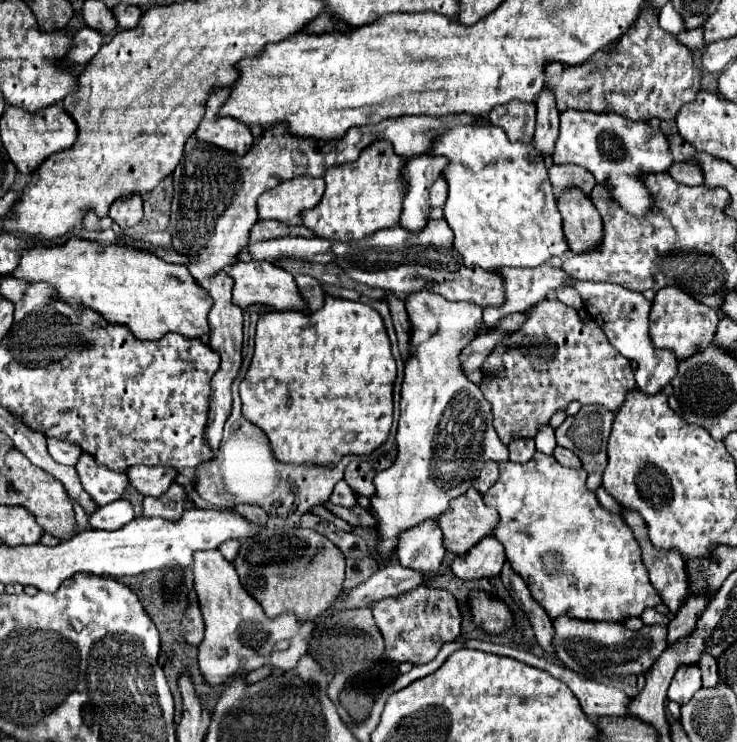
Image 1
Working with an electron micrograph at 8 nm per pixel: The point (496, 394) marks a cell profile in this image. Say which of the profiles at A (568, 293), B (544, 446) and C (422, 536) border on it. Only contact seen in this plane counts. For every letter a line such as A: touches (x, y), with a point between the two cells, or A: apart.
A: touches (565, 304)
B: touches (537, 428)
C: apart

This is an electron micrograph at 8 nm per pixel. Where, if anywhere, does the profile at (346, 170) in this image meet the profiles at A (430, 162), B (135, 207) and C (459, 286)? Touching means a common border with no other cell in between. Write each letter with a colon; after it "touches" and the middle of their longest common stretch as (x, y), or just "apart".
A: touches (403, 191)
B: apart
C: touches (366, 237)

